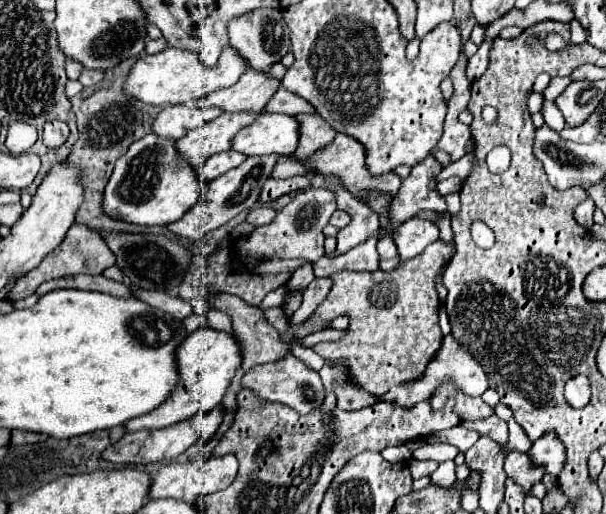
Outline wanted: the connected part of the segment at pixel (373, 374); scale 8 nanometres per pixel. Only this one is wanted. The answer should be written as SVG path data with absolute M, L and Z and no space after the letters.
M436 240L424 252L410 260L402 260L392 272L334 272L332 290L314 310L314 314L294 330L296 338L320 330L336 316L348 316L350 324L340 340L318 342L312 346L328 364L338 362L348 368L348 378L372 396L384 396L392 386L404 386L422 376L426 366L442 348L442 330L438 326L438 292L434 278L452 260L454 248Z

